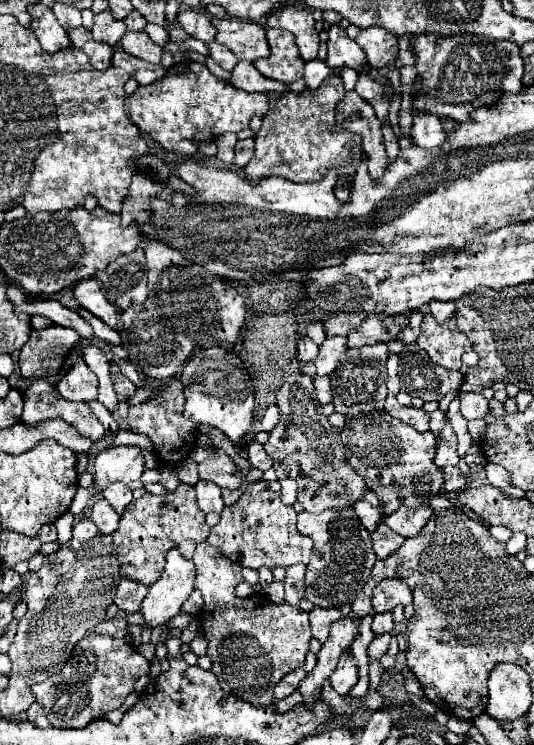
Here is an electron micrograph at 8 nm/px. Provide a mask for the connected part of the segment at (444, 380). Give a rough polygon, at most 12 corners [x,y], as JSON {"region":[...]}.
{"region":[[426,351],[402,353],[402,391],[424,401],[458,393],[460,371]]}

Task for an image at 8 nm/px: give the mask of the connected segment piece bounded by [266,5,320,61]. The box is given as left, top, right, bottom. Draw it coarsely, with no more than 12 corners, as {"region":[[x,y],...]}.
{"region":[[280,5],[266,27],[296,37],[304,61],[318,55],[318,31],[304,5]]}

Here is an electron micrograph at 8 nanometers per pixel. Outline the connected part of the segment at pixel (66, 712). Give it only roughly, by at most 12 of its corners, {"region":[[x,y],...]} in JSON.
{"region":[[126,619],[78,641],[60,673],[32,687],[54,727],[120,709],[150,661]]}

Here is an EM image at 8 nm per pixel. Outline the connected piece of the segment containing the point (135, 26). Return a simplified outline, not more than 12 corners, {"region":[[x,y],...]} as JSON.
{"region":[[136,9],[124,19],[130,31],[146,27],[144,19]]}

